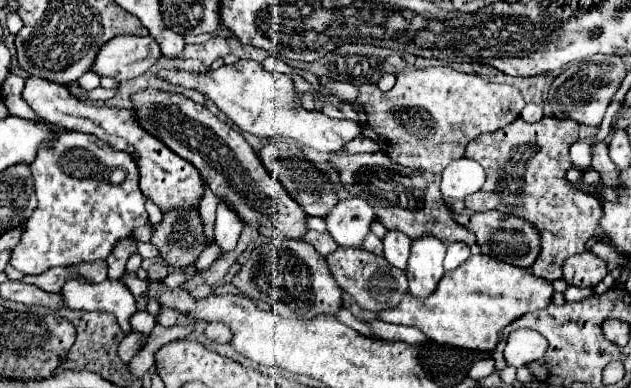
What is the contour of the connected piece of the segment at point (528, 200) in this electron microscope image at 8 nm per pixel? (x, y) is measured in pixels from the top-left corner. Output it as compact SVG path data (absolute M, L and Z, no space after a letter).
M545 116L535 124L523 122L521 118L517 118L515 122L511 122L507 128L503 128L499 132L471 140L465 148L465 156L479 162L487 172L487 180L485 180L483 188L479 192L467 196L465 206L473 212L499 210L505 214L513 214L513 216L527 220L533 228L537 228L541 234L541 252L539 252L531 270L535 276L545 278L549 282L563 278L563 272L561 272L563 262L569 256L581 254L585 250L585 242L595 236L595 230L603 216L603 200L597 194L589 194L585 190L573 188L571 182L565 178L567 170L573 166L569 160L569 148L577 140L579 140L579 124L577 122Z

